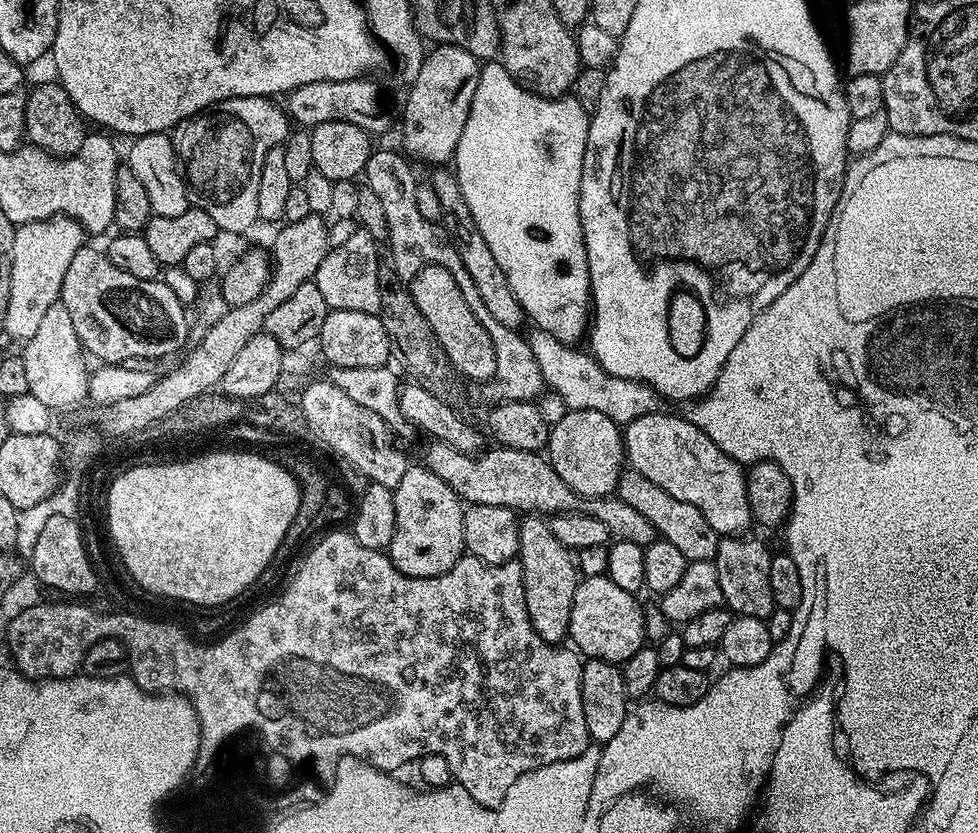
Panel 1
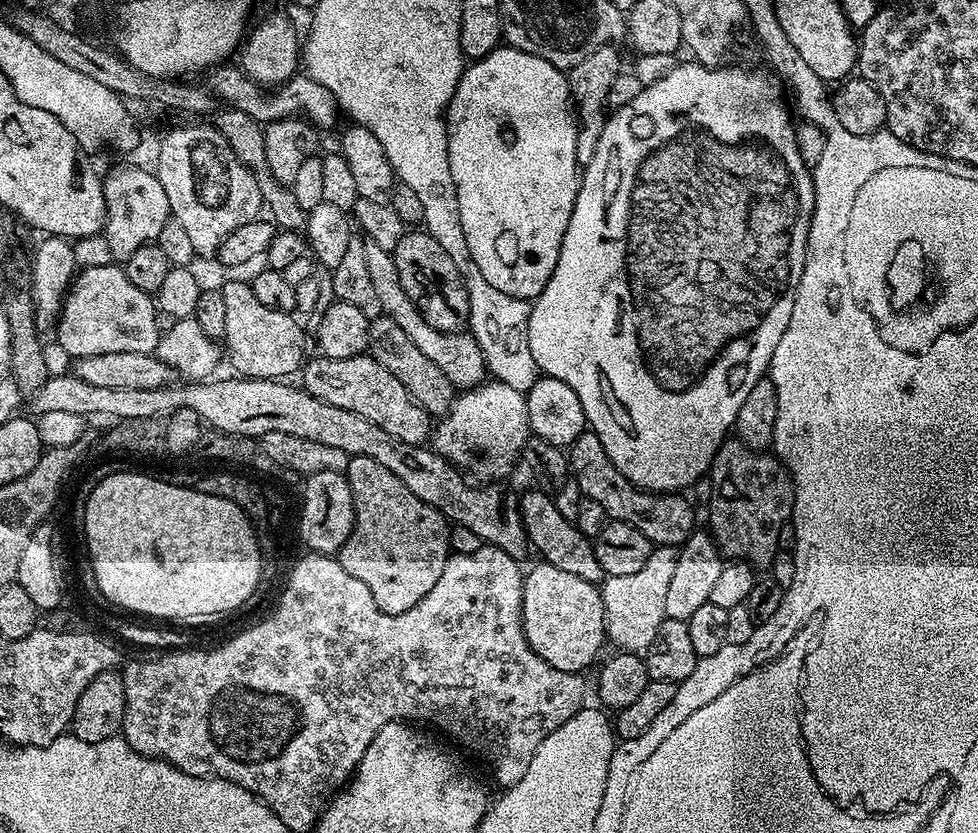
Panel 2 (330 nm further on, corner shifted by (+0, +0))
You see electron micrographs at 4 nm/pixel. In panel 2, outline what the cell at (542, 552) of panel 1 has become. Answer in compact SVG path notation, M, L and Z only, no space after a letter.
M365 239L364 245L368 273L374 290L378 293L378 303L382 306L384 315L389 316L409 336L410 342L414 342L414 346L418 346L418 350L422 350L422 354L426 354L426 358L430 358L430 362L434 362L434 366L438 366L438 370L442 370L442 374L446 374L446 378L450 378L457 389L467 390L485 383L484 354L471 331L443 332L435 329L406 294L405 287L398 278L398 269L392 254L382 250L382 246L378 246L378 242L373 240Z

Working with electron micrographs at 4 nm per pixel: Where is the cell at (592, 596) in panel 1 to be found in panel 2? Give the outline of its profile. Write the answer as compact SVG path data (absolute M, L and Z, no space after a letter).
M536 562L532 569L524 572L524 601L522 602L522 614L524 615L524 634L528 639L528 645L534 650L534 654L538 654L538 658L545 660L550 666L554 666L554 670L562 670L563 672L583 673L583 668L588 668L592 664L592 659L600 652L600 647L605 647L606 637L604 634L604 607L602 606L602 598L597 585L586 582L582 578L578 578L578 574L570 574L566 570L558 570L558 566L550 566L543 562Z

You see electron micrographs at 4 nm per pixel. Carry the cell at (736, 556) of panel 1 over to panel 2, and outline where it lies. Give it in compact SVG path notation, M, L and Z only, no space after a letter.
M728 438L721 444L712 460L712 501L708 504L708 524L710 535L716 541L721 557L728 560L742 560L753 566L771 565L778 551L778 534L782 526L792 518L792 477L787 468L775 455L756 452L741 444L739 439Z

